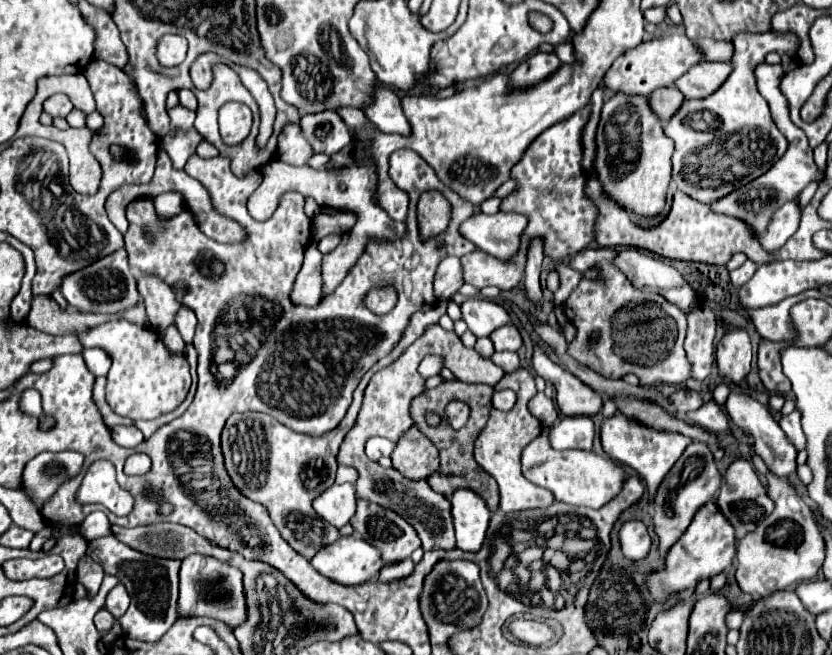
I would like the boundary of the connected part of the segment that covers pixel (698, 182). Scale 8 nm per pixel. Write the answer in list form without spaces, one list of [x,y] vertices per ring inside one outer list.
[[[769,30],[763,34],[739,32],[731,42],[735,46],[735,56],[729,80],[705,100],[685,100],[681,112],[677,112],[677,116],[673,116],[665,126],[665,134],[675,140],[673,182],[681,192],[705,204],[727,196],[741,184],[747,184],[751,176],[761,176],[785,154],[789,146],[787,138],[771,118],[767,100],[757,90],[753,64],[765,60],[769,52],[784,51],[784,62],[794,66],[784,72],[793,70],[799,64],[799,38],[793,32]]]

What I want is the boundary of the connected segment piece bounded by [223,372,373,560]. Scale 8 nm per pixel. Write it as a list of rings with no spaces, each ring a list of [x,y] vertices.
[[[367,372],[363,376],[361,384],[355,390],[353,404],[351,404],[347,416],[333,432],[327,432],[325,436],[299,434],[299,432],[289,430],[281,422],[273,420],[271,416],[263,416],[263,414],[259,416],[259,420],[261,420],[261,424],[265,424],[265,428],[261,428],[257,448],[253,450],[253,466],[269,466],[267,476],[263,480],[265,488],[257,488],[257,492],[253,492],[253,488],[251,488],[253,476],[247,476],[247,466],[251,466],[251,454],[243,454],[243,450],[237,452],[235,448],[229,448],[229,446],[223,450],[227,472],[229,472],[231,480],[237,484],[237,488],[243,490],[243,494],[247,494],[251,500],[257,500],[259,504],[265,504],[269,508],[269,514],[273,516],[273,522],[275,522],[277,530],[281,532],[281,536],[287,540],[287,544],[291,544],[293,550],[297,550],[307,560],[311,560],[321,548],[333,544],[339,538],[339,530],[333,528],[331,524],[327,524],[323,518],[319,518],[311,504],[319,494],[323,494],[335,482],[339,446],[341,446],[345,434],[353,428],[353,424],[357,420],[357,414],[359,414],[361,402],[363,402],[363,390],[367,388],[371,376],[373,376],[373,372]]]

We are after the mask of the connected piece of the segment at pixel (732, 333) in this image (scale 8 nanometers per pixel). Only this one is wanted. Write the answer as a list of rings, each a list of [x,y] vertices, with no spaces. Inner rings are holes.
[[[743,328],[727,330],[715,348],[719,374],[735,384],[739,384],[749,374],[751,356],[753,356],[751,340],[747,330]]]

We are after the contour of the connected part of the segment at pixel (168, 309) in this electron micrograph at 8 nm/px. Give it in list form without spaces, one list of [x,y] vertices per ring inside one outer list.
[[[139,276],[139,292],[143,296],[147,316],[157,332],[163,332],[175,324],[175,316],[181,308],[173,288],[169,288],[157,276]]]

